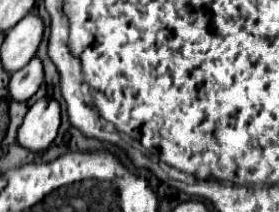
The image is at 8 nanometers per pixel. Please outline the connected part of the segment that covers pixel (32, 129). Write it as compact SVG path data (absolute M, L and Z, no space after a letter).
M41 97L27 111L17 141L31 151L45 151L61 125L61 105L53 97Z

